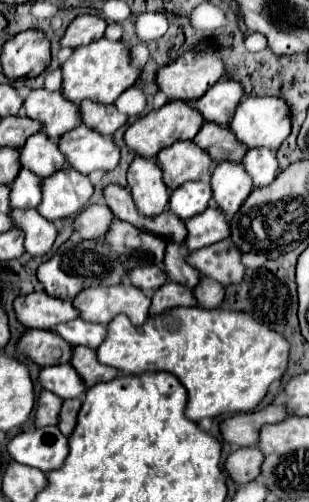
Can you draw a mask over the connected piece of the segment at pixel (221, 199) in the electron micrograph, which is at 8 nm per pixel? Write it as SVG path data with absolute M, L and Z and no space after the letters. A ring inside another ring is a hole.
M220 162L212 174L212 198L226 216L240 210L252 188L252 178L242 162Z

